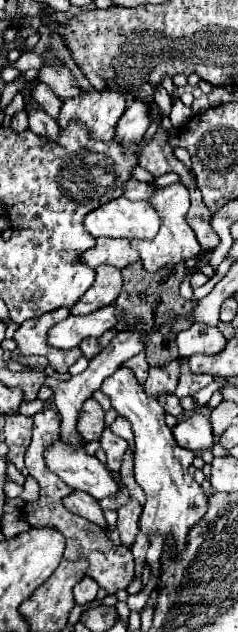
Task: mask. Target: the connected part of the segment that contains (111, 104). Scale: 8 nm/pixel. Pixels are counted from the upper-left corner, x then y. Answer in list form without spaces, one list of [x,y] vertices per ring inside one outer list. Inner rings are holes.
[[[115,90],[105,92],[83,92],[77,98],[65,100],[57,118],[61,130],[71,124],[71,120],[81,122],[91,138],[109,142],[113,138],[113,130],[117,120],[125,110],[125,98]]]

